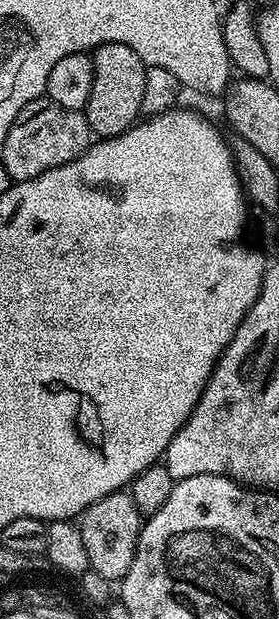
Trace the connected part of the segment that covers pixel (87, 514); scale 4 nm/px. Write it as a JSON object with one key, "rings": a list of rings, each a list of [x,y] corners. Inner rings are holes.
{"rings":[[[126,489],[115,490],[109,496],[93,503],[88,510],[84,510],[77,525],[81,532],[81,540],[85,540],[85,553],[89,556],[90,569],[96,570],[109,583],[118,583],[129,572],[129,564],[133,564],[133,556],[137,552],[137,540],[141,529],[141,515],[130,493]]]}

